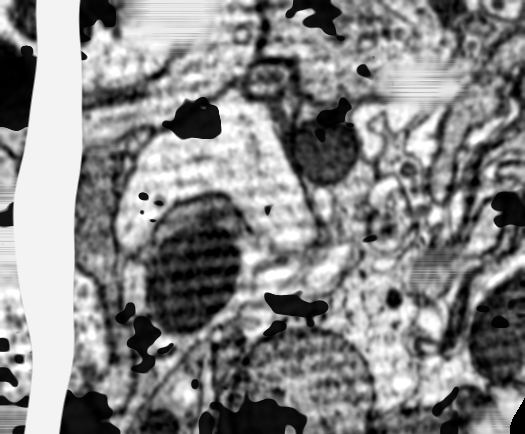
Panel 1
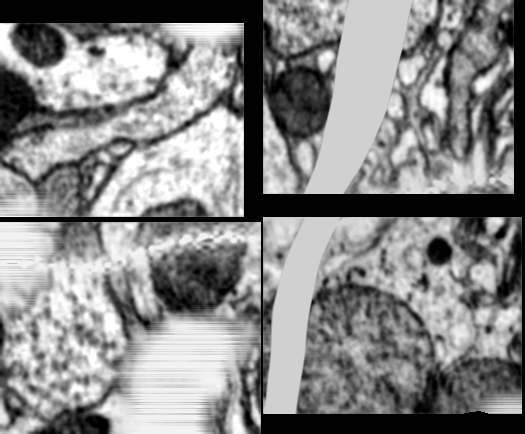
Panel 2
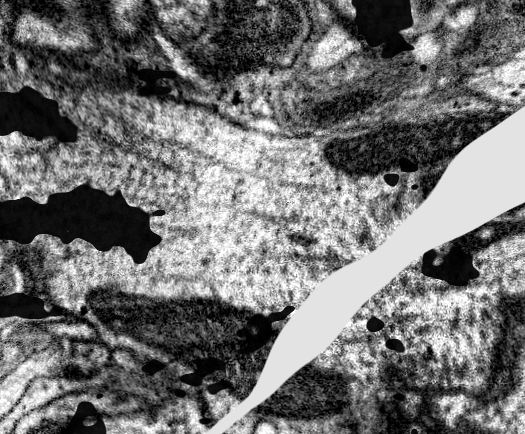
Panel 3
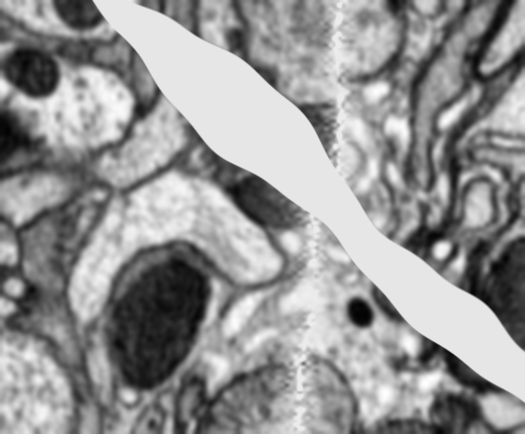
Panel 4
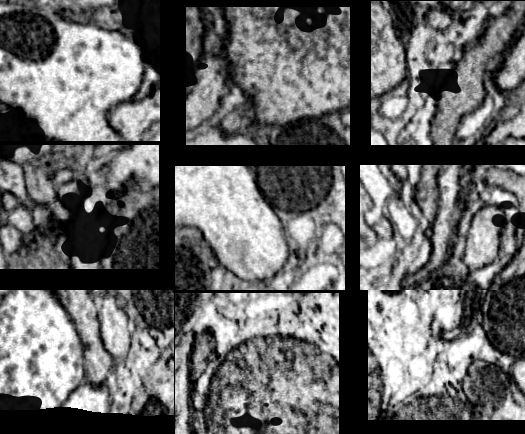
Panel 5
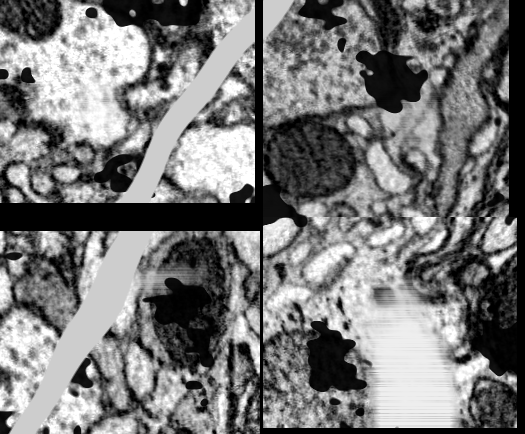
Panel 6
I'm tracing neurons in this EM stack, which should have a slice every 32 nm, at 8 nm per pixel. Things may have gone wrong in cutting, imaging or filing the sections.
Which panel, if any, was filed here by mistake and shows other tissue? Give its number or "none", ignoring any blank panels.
3

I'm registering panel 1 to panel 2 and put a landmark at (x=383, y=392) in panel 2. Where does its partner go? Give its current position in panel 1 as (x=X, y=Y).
(x=321, y=432)

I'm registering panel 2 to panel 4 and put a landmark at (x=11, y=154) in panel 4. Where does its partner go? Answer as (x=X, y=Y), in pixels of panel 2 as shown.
(x=17, y=119)

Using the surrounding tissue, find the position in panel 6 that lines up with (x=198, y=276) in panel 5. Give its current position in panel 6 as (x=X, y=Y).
(x=219, y=273)

